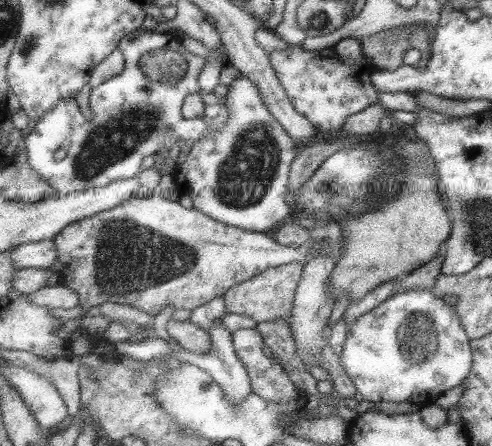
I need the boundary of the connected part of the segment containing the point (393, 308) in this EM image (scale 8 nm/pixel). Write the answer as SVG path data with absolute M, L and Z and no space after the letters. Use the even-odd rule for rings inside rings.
M419 287L392 294L353 321L345 333L339 364L351 379L358 398L369 402L409 402L430 406L445 391L461 384L471 366L470 339L463 332L453 307L431 290Z

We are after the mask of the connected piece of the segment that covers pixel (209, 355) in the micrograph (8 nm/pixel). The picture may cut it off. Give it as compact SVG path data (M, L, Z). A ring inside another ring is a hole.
M213 319L207 332L210 338L209 349L203 354L191 353L183 358L183 362L204 370L236 406L251 391L245 367L233 351L231 332L225 330L221 322Z

